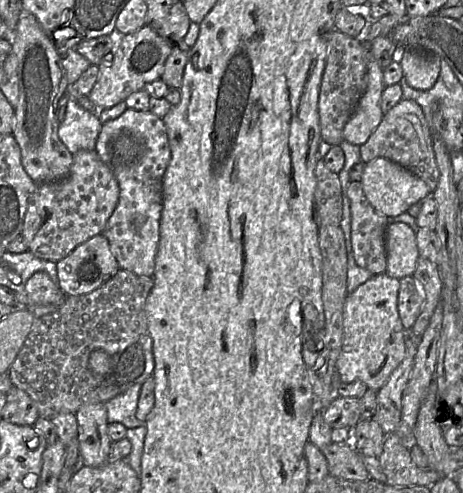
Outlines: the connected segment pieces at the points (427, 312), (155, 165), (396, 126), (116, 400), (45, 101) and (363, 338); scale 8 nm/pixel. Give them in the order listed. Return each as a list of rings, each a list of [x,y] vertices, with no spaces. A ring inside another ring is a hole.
[[[420,256],[413,276],[421,283],[425,291],[425,300],[421,312],[413,325],[413,334],[420,339],[441,300],[443,281],[439,265]]]
[[[127,108],[119,117],[102,123],[94,151],[113,172],[119,185],[119,199],[103,235],[119,267],[139,276],[153,277],[160,239],[163,209],[163,177],[171,157],[166,126],[162,118],[150,111]]]
[[[403,98],[383,115],[383,119],[366,143],[360,145],[364,162],[377,158],[387,158],[411,171],[429,187],[432,197],[439,181],[439,169],[433,149],[431,130],[422,107],[414,100]]]
[[[135,384],[105,403],[109,423],[119,422],[127,429],[145,425],[136,418],[140,389],[141,384]]]
[[[23,12],[22,16],[20,17],[18,21],[18,24],[14,33],[10,37],[3,38],[3,39],[8,39],[11,42],[13,52],[17,58],[19,95],[18,95],[18,101],[16,105],[14,106],[15,122],[14,122],[14,128],[11,134],[14,136],[15,140],[17,141],[20,147],[22,166],[24,170],[26,171],[26,173],[28,174],[28,176],[36,184],[60,181],[66,178],[70,172],[70,168],[73,162],[73,154],[71,154],[71,152],[67,149],[67,147],[63,144],[60,137],[58,136],[58,128],[60,124],[60,121],[58,118],[59,101],[67,93],[68,85],[73,84],[87,70],[87,68],[91,65],[91,63],[74,48],[68,49],[64,53],[59,54],[59,51],[54,45],[52,39],[47,35],[47,33],[41,27],[36,17],[33,14],[28,13],[28,12]]]
[[[375,274],[348,294],[343,310],[343,343],[336,371],[344,382],[362,381],[375,391],[386,383],[405,357],[405,331],[398,312],[400,279]]]

